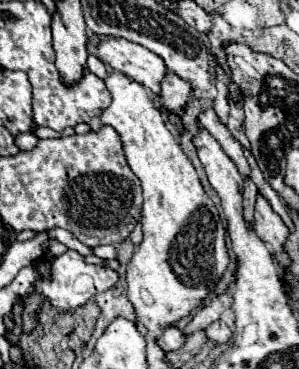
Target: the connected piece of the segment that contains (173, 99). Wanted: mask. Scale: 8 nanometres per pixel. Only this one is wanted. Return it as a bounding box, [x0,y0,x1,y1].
[158,73,190,113]

